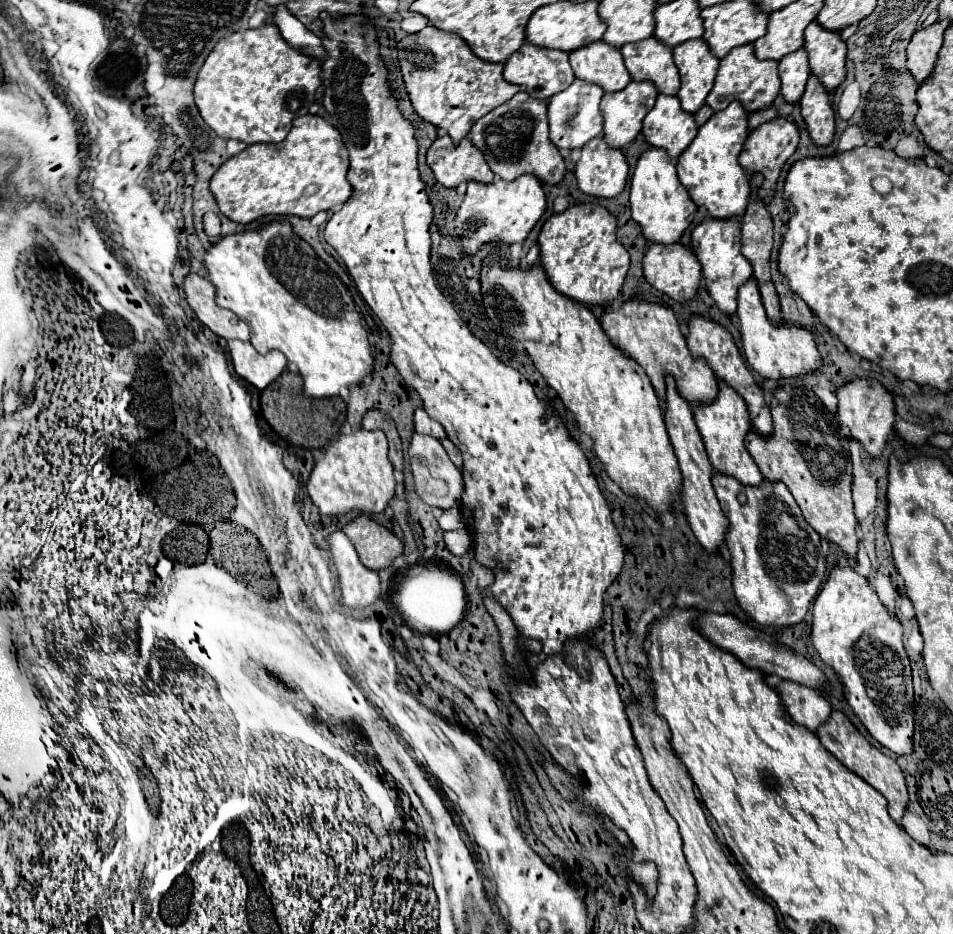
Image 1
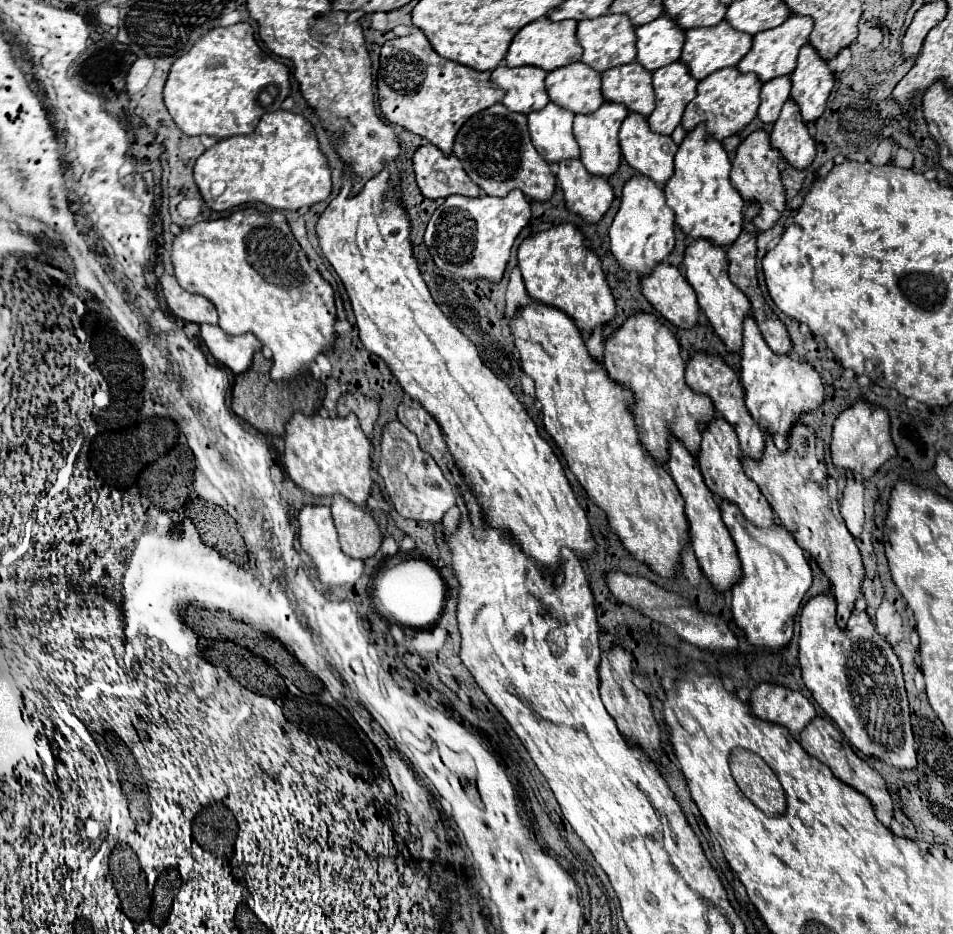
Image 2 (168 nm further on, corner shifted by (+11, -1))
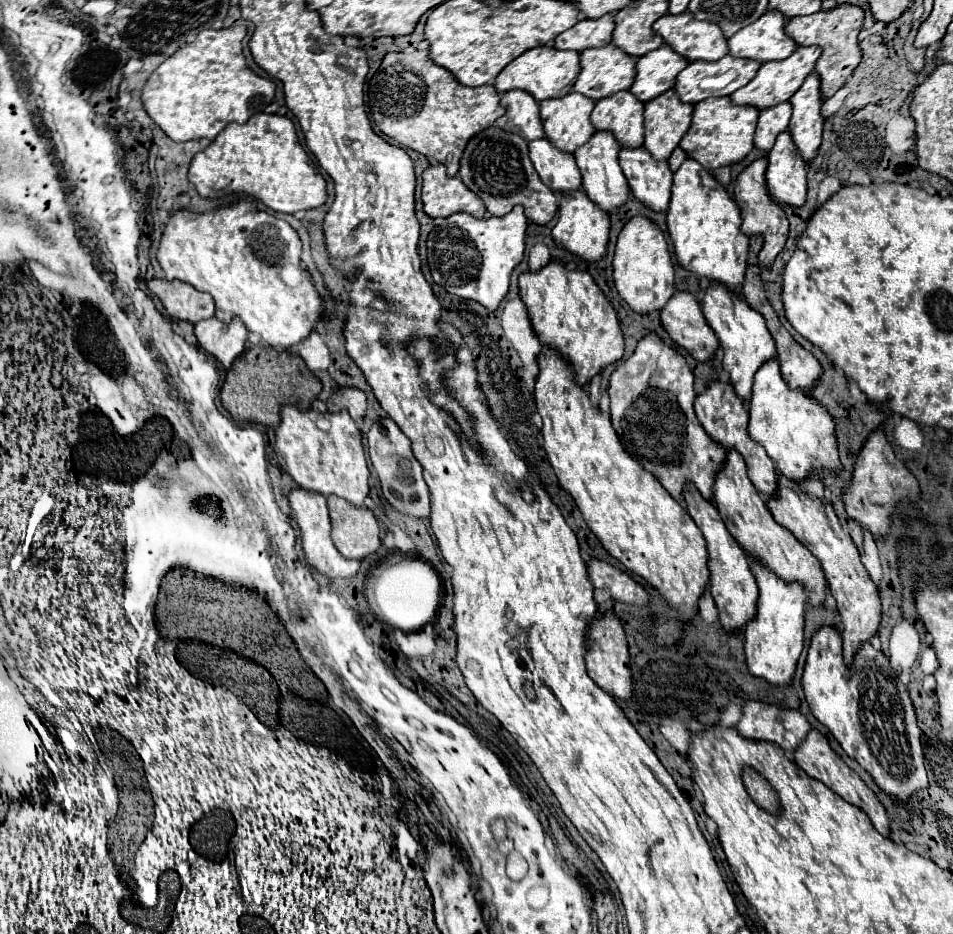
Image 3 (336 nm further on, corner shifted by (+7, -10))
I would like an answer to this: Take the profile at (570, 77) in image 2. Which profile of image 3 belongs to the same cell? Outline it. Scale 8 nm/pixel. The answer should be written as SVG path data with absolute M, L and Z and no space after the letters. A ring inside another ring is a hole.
M567 93L563 99L541 101L541 121L545 139L553 147L573 153L595 133L589 117L595 103L581 93Z

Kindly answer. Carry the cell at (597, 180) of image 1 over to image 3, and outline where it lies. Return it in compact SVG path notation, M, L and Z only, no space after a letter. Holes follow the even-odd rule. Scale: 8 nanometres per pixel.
M583 191L569 193L569 195L561 197L559 221L553 227L551 235L553 235L553 241L557 247L581 257L587 263L599 261L599 259L603 259L603 255L607 251L607 243L609 243L609 215L605 211L601 211L593 201L589 201L589 197Z

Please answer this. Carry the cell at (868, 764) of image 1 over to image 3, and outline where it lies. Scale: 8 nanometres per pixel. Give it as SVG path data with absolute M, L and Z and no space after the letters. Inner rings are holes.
M811 729L811 731L807 733L807 737L801 741L801 745L799 745L799 747L795 749L795 753L793 753L793 763L795 763L799 769L803 769L809 777L813 777L813 779L825 783L831 791L835 791L837 795L841 795L847 803L851 803L851 805L863 809L863 811L867 813L869 821L873 823L873 827L875 827L883 837L889 837L889 819L887 819L887 813L885 813L883 805L877 801L875 793L861 781L861 777L859 777L855 771L851 771L851 769L835 755L835 751L829 747L827 739L825 739L819 731Z

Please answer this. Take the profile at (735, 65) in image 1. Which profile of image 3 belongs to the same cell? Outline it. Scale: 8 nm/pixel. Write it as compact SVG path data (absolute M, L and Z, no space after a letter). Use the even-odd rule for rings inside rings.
M729 97L719 99L705 99L695 105L693 123L689 131L683 135L679 147L685 151L689 159L695 159L707 171L717 167L727 167L743 161L747 153L753 149L753 133L757 125L759 111L753 107L737 107L731 103Z

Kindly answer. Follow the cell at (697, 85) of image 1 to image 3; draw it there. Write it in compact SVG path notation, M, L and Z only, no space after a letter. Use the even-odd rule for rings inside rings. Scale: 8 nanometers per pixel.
M665 91L661 97L645 105L645 143L643 147L657 159L667 161L679 145L683 133L691 125L693 105L685 105L675 97L675 91Z

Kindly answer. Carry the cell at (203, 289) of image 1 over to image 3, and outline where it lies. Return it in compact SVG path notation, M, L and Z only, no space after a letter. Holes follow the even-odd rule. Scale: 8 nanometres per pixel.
M151 279L147 281L147 287L161 299L163 307L171 317L197 323L215 315L213 297L209 293L201 293L193 289L193 285L189 283Z

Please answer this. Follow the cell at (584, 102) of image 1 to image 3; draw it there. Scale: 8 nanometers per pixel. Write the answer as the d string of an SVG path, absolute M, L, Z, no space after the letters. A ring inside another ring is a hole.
M545 137L529 143L529 157L541 181L555 193L571 193L581 187L581 173L577 171L575 157L555 149Z

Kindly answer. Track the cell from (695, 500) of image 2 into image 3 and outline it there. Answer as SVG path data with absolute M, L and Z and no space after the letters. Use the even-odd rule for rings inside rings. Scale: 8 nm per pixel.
M687 485L685 487L683 501L687 505L687 511L689 511L691 519L703 531L705 541L707 541L709 571L711 571L709 591L711 591L713 601L717 605L719 621L725 627L725 631L729 631L729 633L737 631L737 629L745 629L745 625L755 617L757 597L759 597L759 589L757 589L755 577L753 577L749 561L747 561L747 553L737 545L737 541L733 541L733 537L725 529L725 523L723 523L719 511L715 509L715 505L709 503L709 501L705 501L695 485Z

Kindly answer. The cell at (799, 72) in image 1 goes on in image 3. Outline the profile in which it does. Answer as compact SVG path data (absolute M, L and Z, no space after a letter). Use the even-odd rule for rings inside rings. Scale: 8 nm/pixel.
M781 103L777 107L771 107L759 113L759 123L755 129L755 139L753 139L755 147L759 151L769 153L777 135L787 131L789 119L791 119L791 103Z

